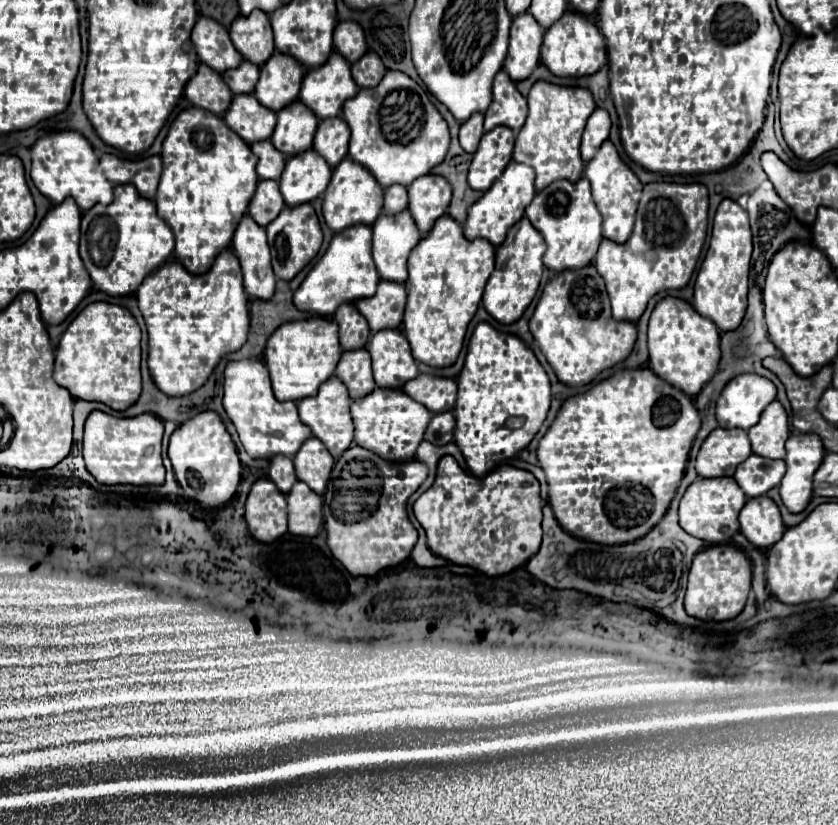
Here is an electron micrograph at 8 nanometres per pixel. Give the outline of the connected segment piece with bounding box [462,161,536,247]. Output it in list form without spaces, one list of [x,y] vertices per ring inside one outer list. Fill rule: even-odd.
[[[510,161],[508,167],[504,169],[504,173],[500,175],[500,179],[468,209],[468,219],[464,221],[462,229],[464,229],[464,237],[466,239],[488,239],[494,247],[498,247],[504,239],[508,229],[522,219],[524,209],[528,207],[528,203],[534,199],[536,189],[534,189],[534,171],[530,165],[524,163],[516,163]]]

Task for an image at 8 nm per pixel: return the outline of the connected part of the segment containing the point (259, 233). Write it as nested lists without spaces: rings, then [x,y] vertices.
[[[246,215],[236,227],[232,247],[242,267],[246,293],[252,299],[264,299],[264,301],[272,299],[276,277],[270,263],[266,229]]]

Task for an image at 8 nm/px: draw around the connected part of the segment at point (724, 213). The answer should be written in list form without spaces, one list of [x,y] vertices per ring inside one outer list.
[[[724,199],[716,211],[710,247],[700,265],[694,285],[694,309],[710,317],[720,331],[734,331],[746,313],[748,277],[750,277],[750,255],[752,255],[752,233],[748,225],[748,213],[732,199]]]

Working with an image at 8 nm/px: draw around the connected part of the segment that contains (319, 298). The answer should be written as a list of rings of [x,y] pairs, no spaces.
[[[368,225],[348,227],[334,235],[324,257],[320,257],[320,261],[314,265],[314,269],[306,275],[302,285],[296,289],[294,305],[300,311],[310,311],[328,317],[334,315],[334,311],[342,303],[350,303],[374,295],[378,281],[380,277],[372,261],[372,229]]]

